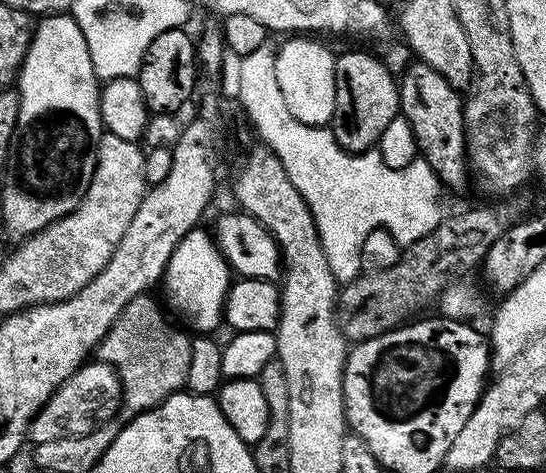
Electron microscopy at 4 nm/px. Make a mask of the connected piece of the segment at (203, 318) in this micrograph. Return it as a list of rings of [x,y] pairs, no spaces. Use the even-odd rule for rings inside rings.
[[[196,229],[181,240],[177,249],[173,249],[173,257],[169,257],[161,287],[167,290],[167,299],[172,309],[184,319],[182,322],[192,332],[211,333],[218,323],[224,322],[223,305],[232,282],[233,272],[227,265],[226,257],[219,252],[218,243],[208,232],[206,235],[203,229]]]

